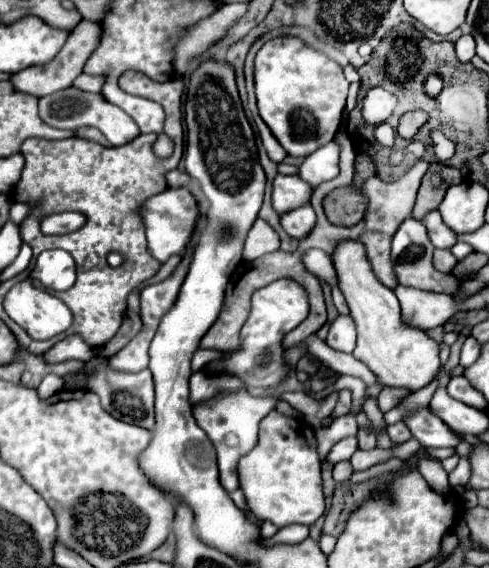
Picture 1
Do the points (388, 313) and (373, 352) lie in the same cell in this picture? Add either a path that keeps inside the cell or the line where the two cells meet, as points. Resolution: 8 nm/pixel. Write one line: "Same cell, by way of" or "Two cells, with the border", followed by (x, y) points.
Same cell, by way of (384, 333)

